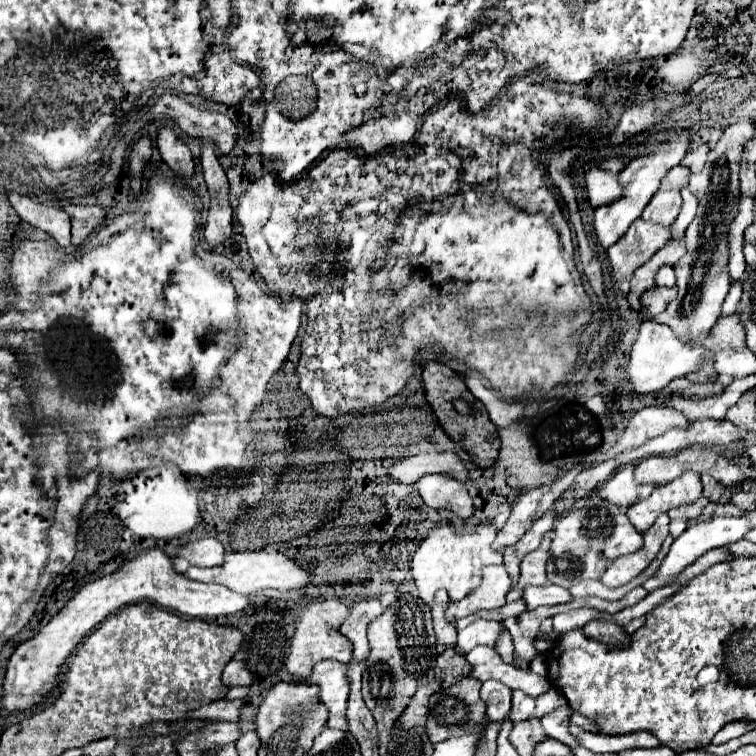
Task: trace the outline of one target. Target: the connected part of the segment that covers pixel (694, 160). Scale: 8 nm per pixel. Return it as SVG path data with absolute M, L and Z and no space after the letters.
M693 150L693 152L689 152L689 154L683 158L681 164L689 166L691 170L699 170L699 168L703 166L703 162L705 162L705 156L703 156L699 150Z

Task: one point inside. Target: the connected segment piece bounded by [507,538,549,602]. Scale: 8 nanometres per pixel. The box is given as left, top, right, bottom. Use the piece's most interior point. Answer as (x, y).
(533, 566)

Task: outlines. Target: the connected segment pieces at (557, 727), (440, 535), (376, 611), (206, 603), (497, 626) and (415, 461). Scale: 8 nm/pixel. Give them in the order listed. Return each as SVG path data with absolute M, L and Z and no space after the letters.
M559 708L559 710L553 710L547 716L543 716L541 724L549 738L555 738L569 746L577 746L573 736L567 734L567 720L569 720L569 708Z
M441 522L439 526L435 526L429 532L429 536L421 542L421 546L417 548L411 560L411 574L415 578L419 598L429 604L439 588L445 588L449 592L451 602L465 598L473 588L477 588L479 584L477 576L481 568L489 564L499 564L503 560L501 550L491 548L495 536L497 536L497 528L491 522L479 524L465 534L461 534L453 522Z
M361 600L355 606L351 606L347 620L341 624L339 632L353 642L353 658L365 660L369 654L369 644L367 644L367 624L373 616L379 616L385 608L381 606L379 600Z
M145 550L141 552L133 562L127 562L123 568L119 568L115 574L109 574L101 580L95 580L91 584L85 584L67 604L65 608L47 624L41 628L37 636L17 646L13 652L5 684L3 684L3 710L15 712L15 710L27 710L33 704L43 702L57 682L57 674L61 666L65 664L67 656L75 650L75 646L81 642L81 638L89 636L89 632L103 622L109 614L113 614L117 608L149 600L153 604L159 604L169 610L177 610L191 618L217 618L217 616L229 616L235 612L245 610L251 602L247 596L241 596L225 586L219 584L203 584L185 578L183 574L177 574L173 570L171 558L159 550Z
M475 620L467 628L457 630L457 646L455 646L455 650L469 652L469 650L473 650L479 644L489 644L493 648L501 630L503 630L501 622Z
M421 452L389 466L391 480L415 484L425 474L449 474L459 482L469 482L469 470L455 452Z

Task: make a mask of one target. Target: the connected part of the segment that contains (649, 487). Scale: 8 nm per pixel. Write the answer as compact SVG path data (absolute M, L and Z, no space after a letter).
M635 464L621 466L613 478L609 478L605 484L601 484L599 496L617 504L617 506L633 506L639 500L645 500L655 490L655 484L641 484L635 480Z

